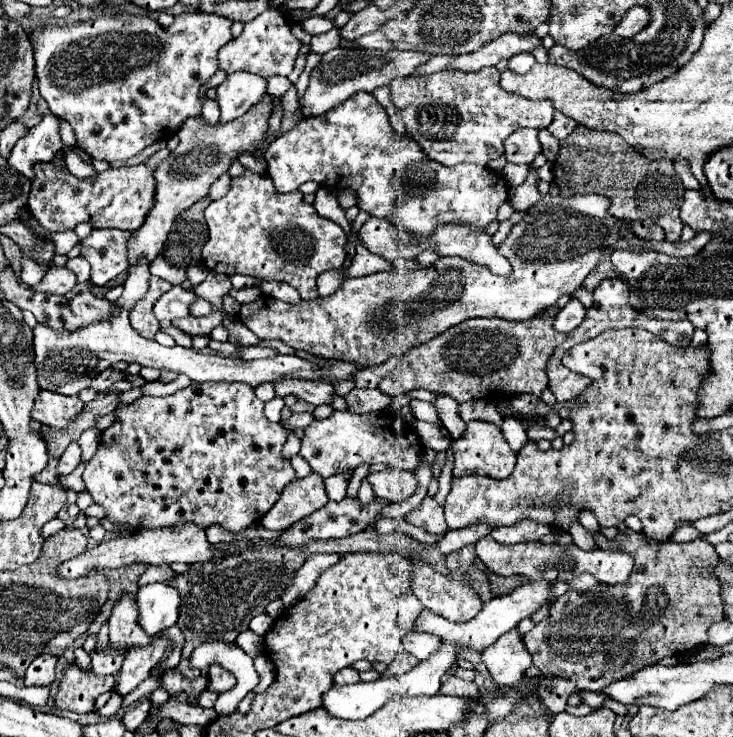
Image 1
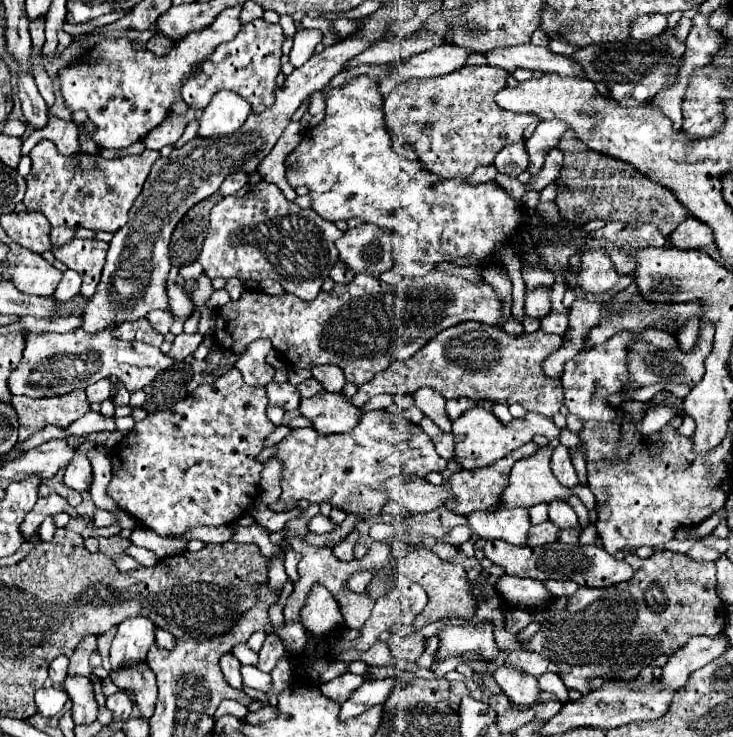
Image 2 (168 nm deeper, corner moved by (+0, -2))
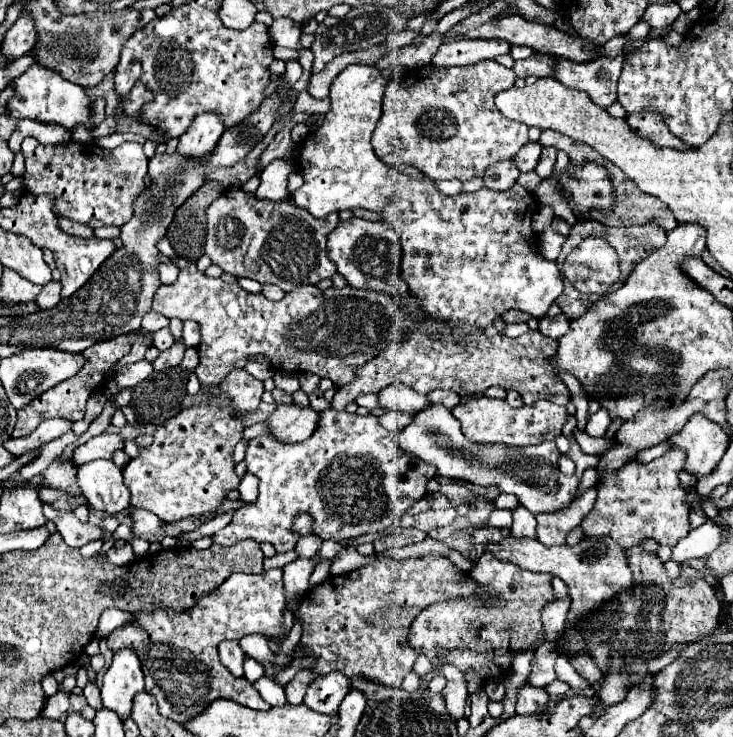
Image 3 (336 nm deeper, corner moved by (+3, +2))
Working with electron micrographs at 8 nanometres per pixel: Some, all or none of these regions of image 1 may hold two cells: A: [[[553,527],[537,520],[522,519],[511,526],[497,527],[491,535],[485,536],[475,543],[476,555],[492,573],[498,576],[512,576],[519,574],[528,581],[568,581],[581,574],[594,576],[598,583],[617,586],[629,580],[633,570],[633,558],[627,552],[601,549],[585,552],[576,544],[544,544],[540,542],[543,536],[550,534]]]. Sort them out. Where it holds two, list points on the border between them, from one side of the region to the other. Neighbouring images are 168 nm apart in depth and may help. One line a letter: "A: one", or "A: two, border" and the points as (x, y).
A: two, border (491, 534), (495, 539), (503, 543), (512, 544), (531, 540), (538, 541)

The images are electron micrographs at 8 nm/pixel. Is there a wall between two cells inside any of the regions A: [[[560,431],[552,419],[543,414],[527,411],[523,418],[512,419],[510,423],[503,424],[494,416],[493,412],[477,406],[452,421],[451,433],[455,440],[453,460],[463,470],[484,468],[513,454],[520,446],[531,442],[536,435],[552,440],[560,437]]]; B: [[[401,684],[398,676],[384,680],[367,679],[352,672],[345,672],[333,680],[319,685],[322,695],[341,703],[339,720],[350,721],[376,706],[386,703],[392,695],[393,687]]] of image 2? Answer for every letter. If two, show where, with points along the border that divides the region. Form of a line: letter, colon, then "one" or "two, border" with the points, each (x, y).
A: one
B: two, border (366, 678), (353, 690), (341, 703)

